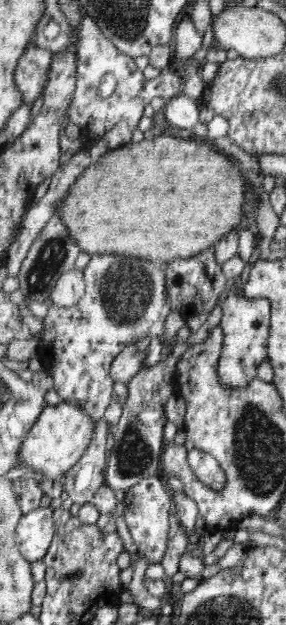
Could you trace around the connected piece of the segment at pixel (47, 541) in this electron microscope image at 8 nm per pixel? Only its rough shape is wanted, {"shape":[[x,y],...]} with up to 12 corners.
{"shape":[[53,509],[23,514],[17,549],[34,562],[48,553],[55,534]]}

